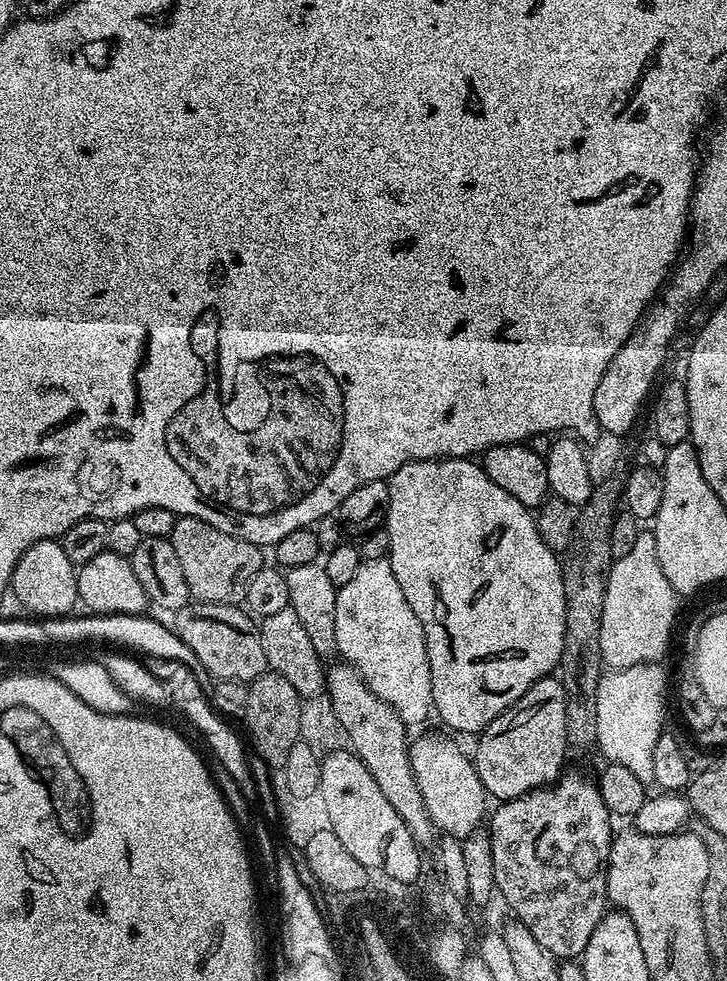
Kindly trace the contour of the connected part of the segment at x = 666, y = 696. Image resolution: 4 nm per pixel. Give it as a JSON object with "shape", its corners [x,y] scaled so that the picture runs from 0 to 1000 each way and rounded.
{"shape":[[[906,676],[901,677],[879,677],[878,679],[867,679],[865,681],[845,681],[832,684],[825,690],[825,694],[821,697],[821,720],[820,720],[820,736],[817,739],[817,758],[818,761],[825,761],[825,767],[832,772],[829,773],[835,778],[849,779],[850,781],[861,781],[869,786],[869,788],[883,796],[889,801],[895,800],[900,796],[900,765],[909,749],[916,746],[916,740],[913,740],[913,733],[919,730],[919,714],[922,718],[922,693],[919,697],[919,689],[908,682]]]}

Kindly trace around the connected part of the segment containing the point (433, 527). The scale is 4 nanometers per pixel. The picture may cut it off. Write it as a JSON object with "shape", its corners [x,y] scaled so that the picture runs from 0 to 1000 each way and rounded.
{"shape":[[[612,467],[608,469],[565,469],[545,482],[534,486],[536,499],[536,520],[531,531],[531,541],[536,548],[536,561],[532,571],[539,574],[542,589],[547,589],[547,597],[553,597],[553,606],[558,606],[558,614],[564,614],[564,622],[575,626],[575,634],[580,634],[580,642],[586,650],[586,667],[591,671],[591,691],[594,692],[594,721],[598,729],[623,747],[651,746],[659,748],[666,741],[685,728],[695,726],[703,718],[735,695],[747,693],[750,689],[763,686],[772,676],[779,646],[779,606],[774,604],[774,585],[772,572],[766,564],[746,552],[746,544],[740,544],[736,525],[713,508],[696,504],[691,495],[674,491],[664,476],[644,467]]]}

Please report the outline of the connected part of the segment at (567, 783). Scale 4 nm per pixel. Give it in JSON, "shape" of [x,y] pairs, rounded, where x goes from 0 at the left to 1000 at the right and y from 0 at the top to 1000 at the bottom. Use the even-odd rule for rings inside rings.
{"shape":[[[781,785],[763,797],[681,823],[674,828],[677,844],[670,845],[680,877],[681,908],[699,920],[704,929],[700,931],[717,938],[755,975],[770,981],[802,976],[817,944],[834,933],[831,922],[838,920],[834,882],[845,855],[845,833],[828,813],[824,798]]]}

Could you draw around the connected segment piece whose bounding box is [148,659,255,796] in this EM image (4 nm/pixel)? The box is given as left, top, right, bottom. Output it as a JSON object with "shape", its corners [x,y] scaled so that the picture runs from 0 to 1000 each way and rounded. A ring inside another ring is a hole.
{"shape":[[[210,672],[204,680],[216,692],[226,695],[232,715],[237,714],[241,722],[253,728],[272,745],[281,748],[281,752],[300,777],[297,779],[322,793],[338,810],[348,810],[351,799],[344,792],[340,780],[341,767],[337,757],[334,760],[329,750],[316,744],[315,740],[301,731],[304,729],[292,721],[283,706],[272,699],[271,692],[243,673]]]}

